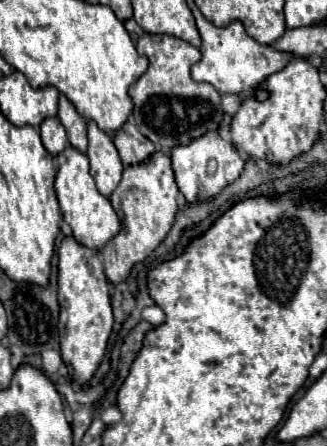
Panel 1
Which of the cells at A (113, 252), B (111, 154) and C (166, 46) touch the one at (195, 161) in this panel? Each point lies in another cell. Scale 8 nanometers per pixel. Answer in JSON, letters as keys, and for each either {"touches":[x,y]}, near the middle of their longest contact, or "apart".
{"A":{"touches":[173,172]},"B":"apart","C":{"touches":[193,140]}}

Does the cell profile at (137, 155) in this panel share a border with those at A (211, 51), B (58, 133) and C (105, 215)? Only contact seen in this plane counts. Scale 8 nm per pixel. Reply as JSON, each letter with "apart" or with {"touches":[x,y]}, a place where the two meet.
{"A":"apart","B":"apart","C":"apart"}

